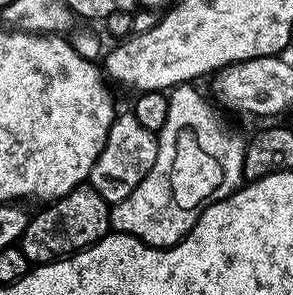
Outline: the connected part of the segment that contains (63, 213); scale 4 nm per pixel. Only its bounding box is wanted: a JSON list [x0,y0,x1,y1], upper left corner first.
[19,187,110,265]

